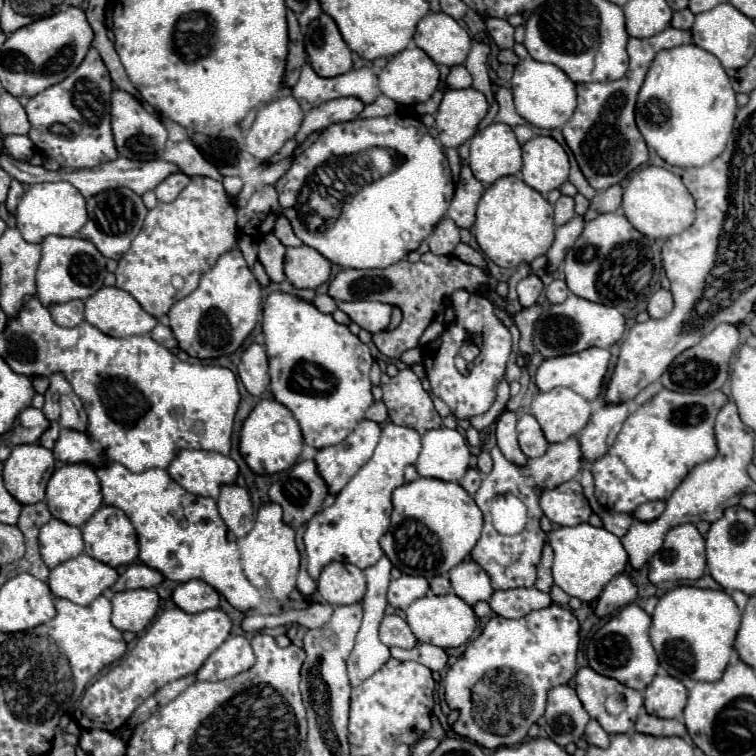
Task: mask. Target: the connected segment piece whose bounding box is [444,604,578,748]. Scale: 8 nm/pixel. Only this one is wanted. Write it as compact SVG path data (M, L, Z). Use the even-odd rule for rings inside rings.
M550 604L546 608L534 610L522 618L516 620L506 620L502 616L492 616L480 636L468 644L464 654L448 668L446 680L444 680L444 696L446 704L452 710L458 710L458 720L454 722L452 730L472 742L478 742L484 748L500 748L500 746L514 746L522 742L528 734L530 726L512 726L512 732L508 736L494 736L494 734L484 734L482 728L474 722L470 714L470 688L484 676L486 670L496 670L496 668L512 668L516 672L522 672L530 678L534 694L536 694L536 704L540 710L538 714L532 716L532 722L536 722L544 714L544 700L546 692L552 686L558 684L568 684L568 680L576 674L576 652L578 652L578 620L568 608L562 608L558 604Z

